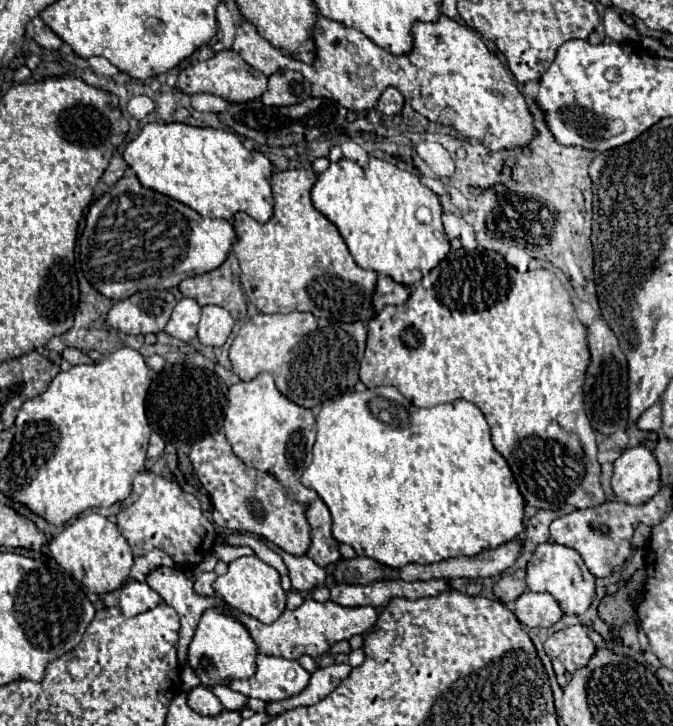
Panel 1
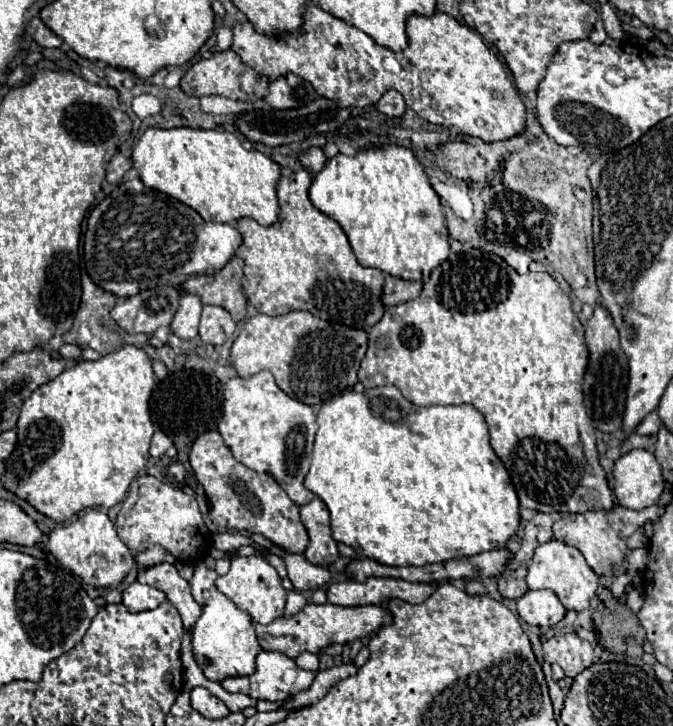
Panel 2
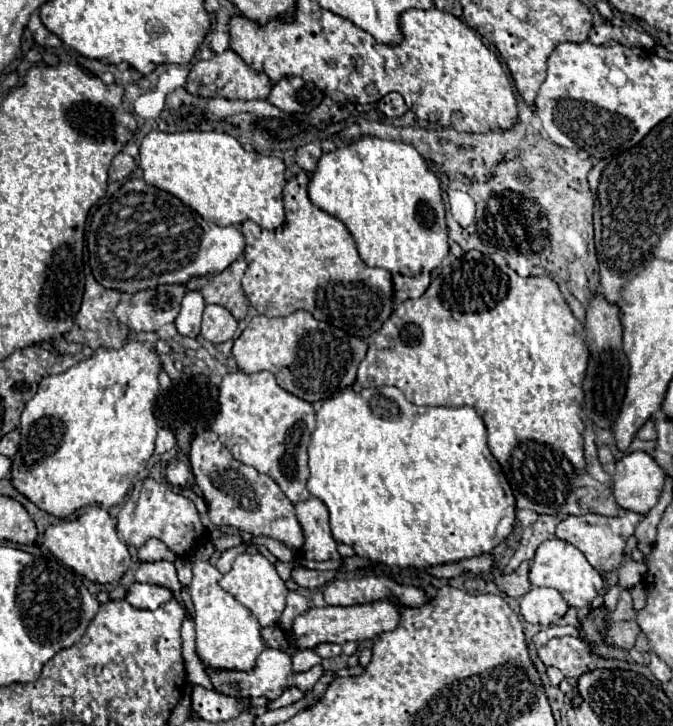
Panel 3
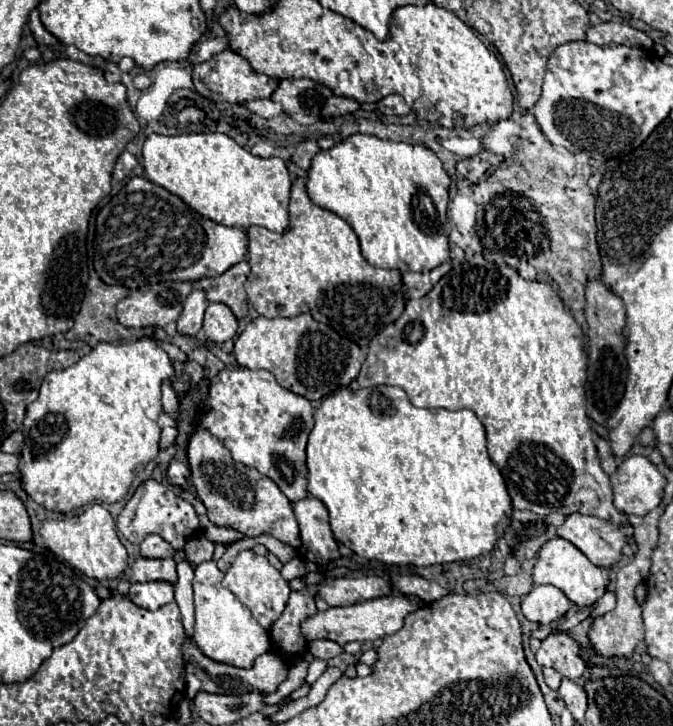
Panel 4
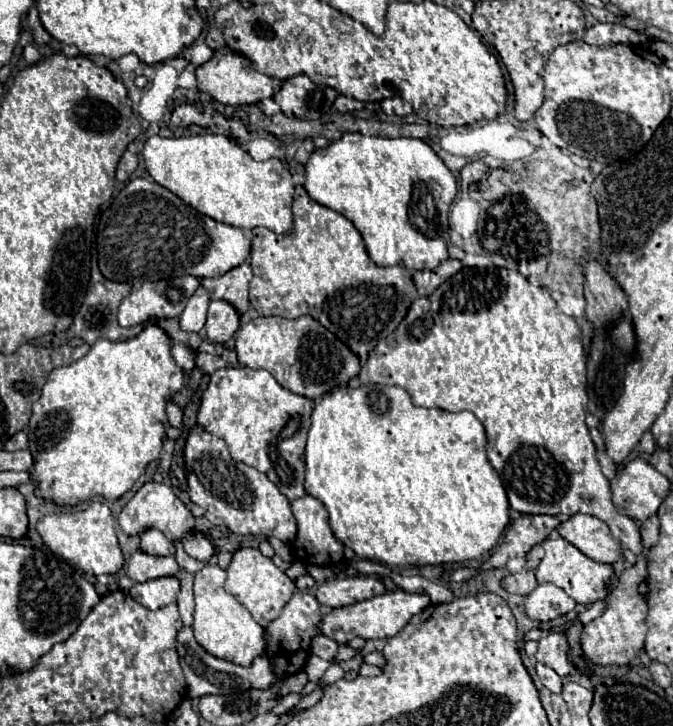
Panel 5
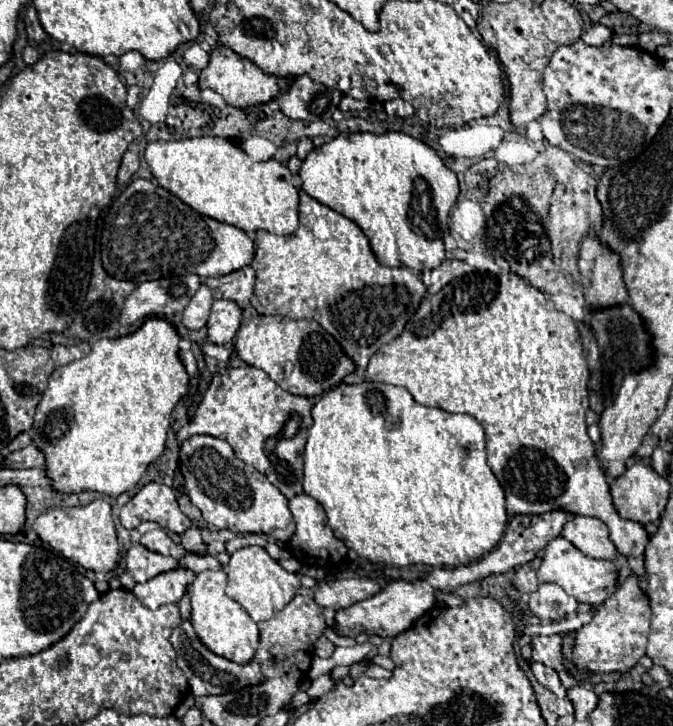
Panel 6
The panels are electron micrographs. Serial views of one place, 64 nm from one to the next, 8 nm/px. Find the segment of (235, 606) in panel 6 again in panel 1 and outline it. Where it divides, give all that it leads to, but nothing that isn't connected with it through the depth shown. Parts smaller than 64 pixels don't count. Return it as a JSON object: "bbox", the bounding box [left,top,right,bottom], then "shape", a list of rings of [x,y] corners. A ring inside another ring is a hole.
{"bbox":[188,572,258,688],"shape":[[[204,572],[204,574],[200,574],[200,578],[194,582],[194,590],[196,590],[198,594],[202,594],[202,596],[216,596],[216,592],[214,592],[214,588],[212,588],[214,580],[216,580],[216,574],[214,574],[214,572]],[[222,608],[206,610],[198,622],[196,634],[190,642],[188,650],[188,664],[200,678],[202,686],[214,688],[218,682],[232,682],[232,680],[246,680],[256,672],[256,656],[258,648],[242,622],[228,616]]]}

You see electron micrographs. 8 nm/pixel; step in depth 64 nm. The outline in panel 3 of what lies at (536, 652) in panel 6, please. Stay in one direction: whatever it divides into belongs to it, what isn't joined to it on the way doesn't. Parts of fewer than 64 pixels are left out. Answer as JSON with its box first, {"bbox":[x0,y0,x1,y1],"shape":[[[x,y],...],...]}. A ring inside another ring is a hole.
{"bbox":[538,636,592,678],"shape":[[[574,636],[552,638],[538,650],[538,654],[546,666],[560,668],[566,678],[578,678],[580,674],[588,672],[592,664],[588,644]]]}

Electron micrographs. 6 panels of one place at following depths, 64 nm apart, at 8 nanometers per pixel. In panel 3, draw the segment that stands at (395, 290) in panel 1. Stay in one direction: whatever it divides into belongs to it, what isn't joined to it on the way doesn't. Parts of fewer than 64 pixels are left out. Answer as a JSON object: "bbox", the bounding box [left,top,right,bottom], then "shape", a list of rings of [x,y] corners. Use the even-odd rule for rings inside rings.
{"bbox":[392,274,430,302],"shape":[[[394,274],[392,276],[392,300],[394,302],[404,302],[408,298],[420,298],[420,294],[424,294],[424,290],[428,288],[430,276],[428,274],[418,274],[418,276],[402,276],[402,274]]]}

